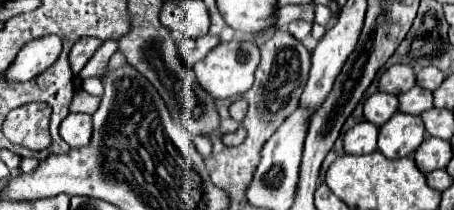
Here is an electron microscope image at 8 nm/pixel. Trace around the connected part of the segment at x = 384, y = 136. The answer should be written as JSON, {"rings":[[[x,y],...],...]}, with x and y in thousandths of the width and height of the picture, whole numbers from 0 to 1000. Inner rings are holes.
{"rings":[[[872,538],[837,605],[833,719],[855,748],[899,748],[934,662],[934,586],[921,548]]]}

